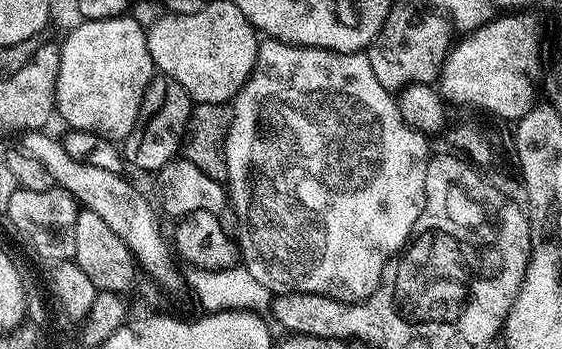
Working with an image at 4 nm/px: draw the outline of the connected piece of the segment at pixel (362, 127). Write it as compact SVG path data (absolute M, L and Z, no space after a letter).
M264 39L259 46L257 62L245 86L235 95L233 115L225 144L227 158L226 191L229 204L235 208L239 219L237 243L241 253L241 264L250 274L268 288L272 294L280 292L308 292L321 294L346 304L363 300L381 282L383 267L402 252L411 238L417 218L425 206L425 170L429 159L428 137L413 130L401 118L398 99L377 82L373 66L369 66L366 51L330 52L324 48L301 48L298 44L282 44L279 40Z

